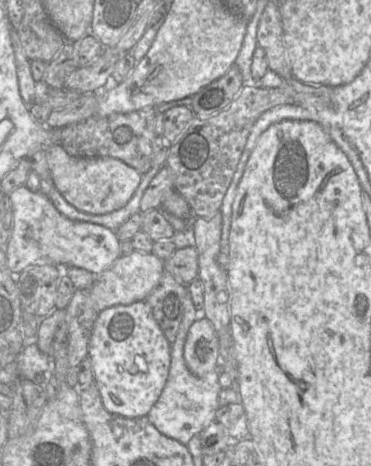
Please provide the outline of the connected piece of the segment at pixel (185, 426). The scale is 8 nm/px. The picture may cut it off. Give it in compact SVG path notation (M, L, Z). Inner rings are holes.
M187 286L183 320L181 322L176 340L171 345L171 366L169 376L160 398L147 415L149 421L157 428L157 430L161 434L165 435L166 437L177 440L183 445L187 445L193 436L200 434L211 423L216 421L216 412L219 408L218 400L221 402L221 406L239 402L239 394L235 386L221 388L219 383L219 376L216 370L209 372L204 377L197 377L193 373L191 373L191 371L188 369L186 365L184 358L185 342L190 327L196 321L196 311L197 310L194 306L191 294Z

